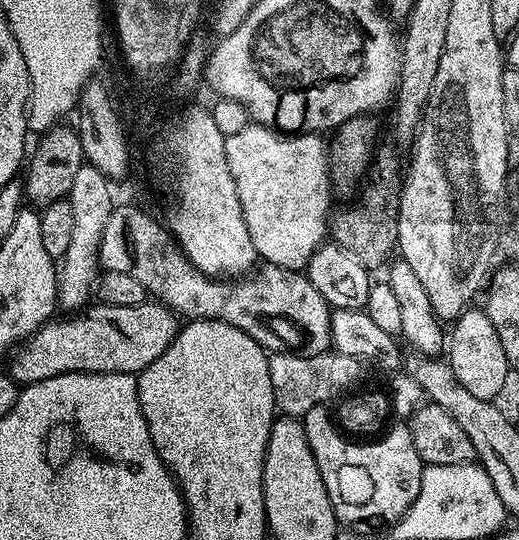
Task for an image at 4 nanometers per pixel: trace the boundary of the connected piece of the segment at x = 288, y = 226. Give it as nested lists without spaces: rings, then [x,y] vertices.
[[[250,122],[247,125],[247,128],[234,133],[231,131],[227,135],[224,154],[254,251],[267,264],[295,270],[305,269],[315,250],[322,247],[328,236],[326,211],[330,208],[332,178],[330,160],[328,156],[326,158],[326,144],[318,134],[279,134],[265,124]]]

